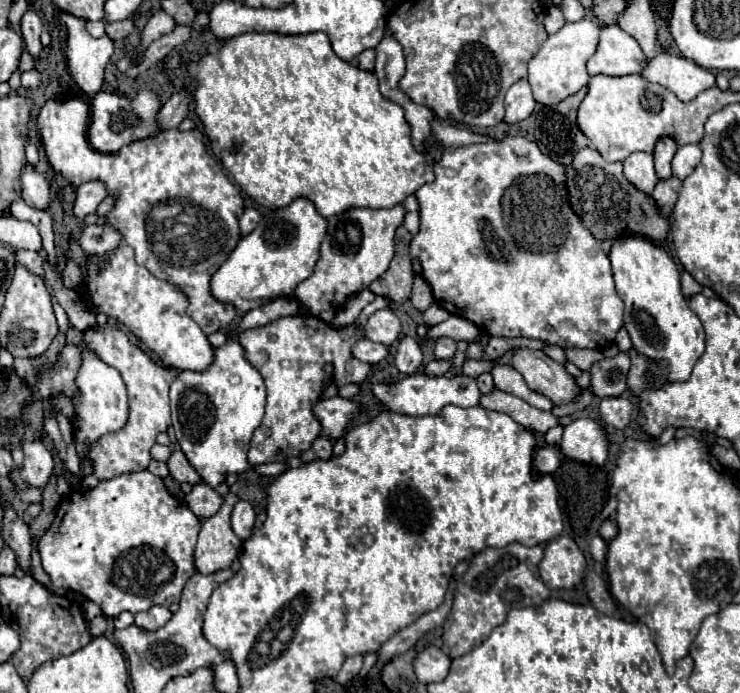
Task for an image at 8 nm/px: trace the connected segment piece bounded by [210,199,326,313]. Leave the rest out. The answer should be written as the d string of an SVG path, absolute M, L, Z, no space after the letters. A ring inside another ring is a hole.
M296 199L284 209L266 213L258 227L240 239L238 247L212 275L212 297L244 313L274 301L276 297L290 297L296 285L312 275L320 257L320 241L324 239L324 233L326 219L316 211L310 199Z

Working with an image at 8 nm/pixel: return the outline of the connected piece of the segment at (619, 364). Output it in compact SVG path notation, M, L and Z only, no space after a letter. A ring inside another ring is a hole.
M620 351L614 357L604 357L590 367L590 389L596 397L618 397L628 389L630 357Z

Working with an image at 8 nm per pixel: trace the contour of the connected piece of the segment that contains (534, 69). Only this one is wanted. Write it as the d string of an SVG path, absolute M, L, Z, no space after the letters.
M586 17L576 23L566 23L558 33L550 35L544 41L538 55L534 55L532 61L528 63L528 83L538 103L554 107L566 97L580 91L584 85L588 85L590 75L586 71L586 61L592 57L592 53L596 53L600 29L602 27L596 21Z

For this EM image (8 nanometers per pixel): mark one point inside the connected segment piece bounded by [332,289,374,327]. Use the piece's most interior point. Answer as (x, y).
(355, 304)

